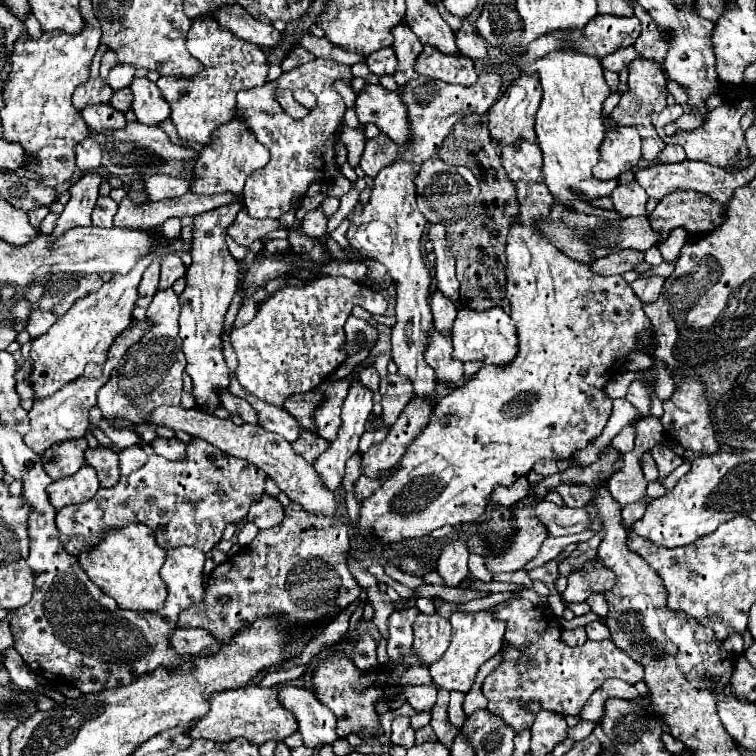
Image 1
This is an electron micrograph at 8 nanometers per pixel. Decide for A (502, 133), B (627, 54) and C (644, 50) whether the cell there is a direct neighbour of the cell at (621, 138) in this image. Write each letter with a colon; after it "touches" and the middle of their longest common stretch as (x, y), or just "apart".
A: apart
B: apart
C: apart

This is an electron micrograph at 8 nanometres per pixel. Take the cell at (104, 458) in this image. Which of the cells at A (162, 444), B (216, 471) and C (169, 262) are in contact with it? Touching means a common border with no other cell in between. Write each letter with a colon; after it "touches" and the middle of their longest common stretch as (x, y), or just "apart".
A: apart
B: touches (113, 486)
C: apart

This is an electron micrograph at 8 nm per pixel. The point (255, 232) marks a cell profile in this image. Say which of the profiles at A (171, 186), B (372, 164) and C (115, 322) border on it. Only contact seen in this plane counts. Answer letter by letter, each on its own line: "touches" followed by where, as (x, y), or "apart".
A: apart
B: apart
C: apart

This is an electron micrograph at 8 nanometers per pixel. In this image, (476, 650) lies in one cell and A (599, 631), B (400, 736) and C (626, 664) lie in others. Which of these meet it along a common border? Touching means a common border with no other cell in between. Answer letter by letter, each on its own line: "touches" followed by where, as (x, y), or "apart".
A: apart
B: apart
C: touches (505, 627)

